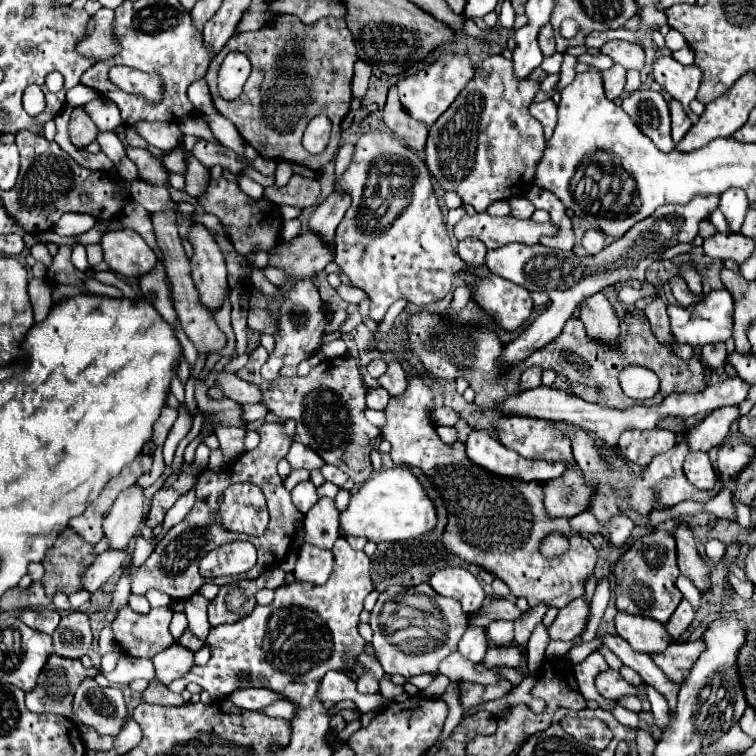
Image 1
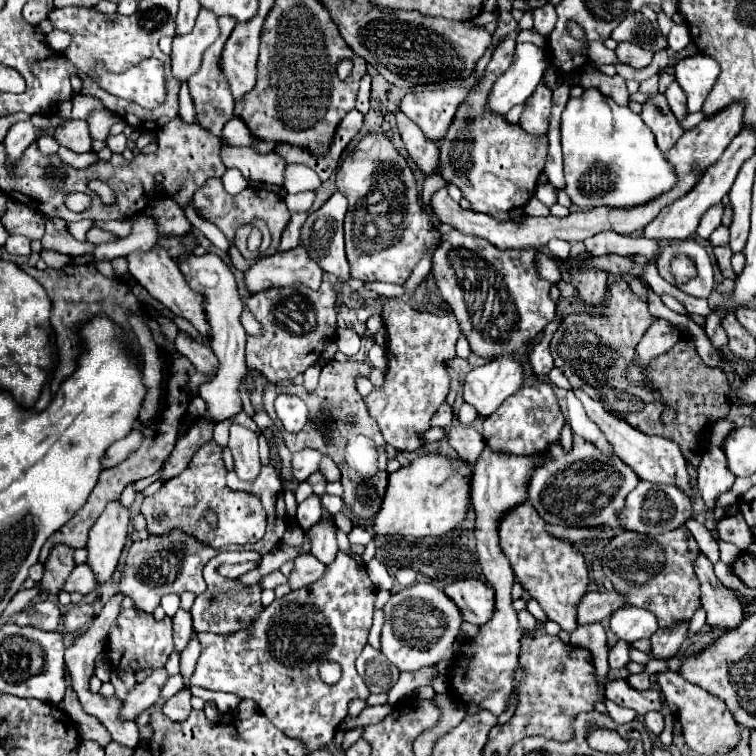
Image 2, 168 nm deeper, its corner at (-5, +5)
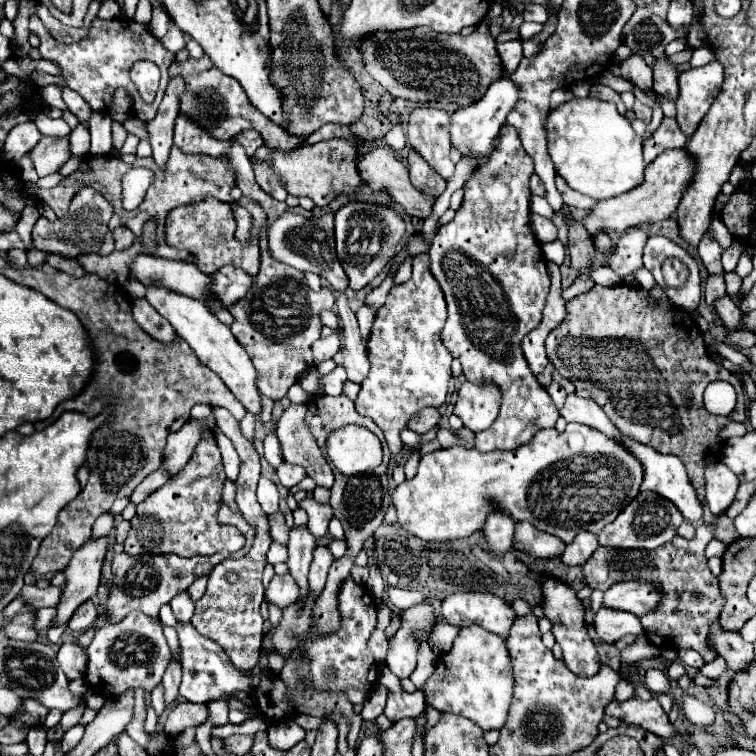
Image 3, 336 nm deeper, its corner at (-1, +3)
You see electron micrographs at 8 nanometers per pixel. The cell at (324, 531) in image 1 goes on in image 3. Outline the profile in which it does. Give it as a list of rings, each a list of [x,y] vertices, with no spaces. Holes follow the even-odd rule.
[[[316,546],[314,548],[314,560],[310,564],[310,574],[308,574],[308,584],[312,592],[322,592],[328,576],[328,568],[334,562],[334,556],[328,546]]]

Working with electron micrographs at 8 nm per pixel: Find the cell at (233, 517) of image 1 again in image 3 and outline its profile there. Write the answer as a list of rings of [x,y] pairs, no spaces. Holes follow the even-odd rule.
[[[206,432],[198,446],[194,448],[188,464],[168,480],[166,486],[152,492],[150,498],[138,504],[136,516],[130,520],[132,528],[124,542],[130,556],[146,552],[172,552],[178,556],[210,556],[222,550],[236,552],[244,546],[244,534],[234,526],[224,526],[216,522],[216,512],[222,502],[224,466],[214,432]]]

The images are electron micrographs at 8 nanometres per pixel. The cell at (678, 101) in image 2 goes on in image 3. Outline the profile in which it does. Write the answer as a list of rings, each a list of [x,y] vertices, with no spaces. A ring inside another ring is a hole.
[[[666,56],[656,58],[654,64],[654,90],[664,96],[666,100],[678,100],[678,72],[676,66],[666,62]]]

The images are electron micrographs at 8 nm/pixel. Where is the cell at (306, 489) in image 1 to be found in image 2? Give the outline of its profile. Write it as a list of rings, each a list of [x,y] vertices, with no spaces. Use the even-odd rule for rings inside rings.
[[[312,494],[308,500],[304,500],[300,506],[298,506],[298,512],[296,512],[296,522],[298,526],[308,532],[310,526],[318,524],[322,516],[322,508],[320,508],[320,498],[316,494]]]

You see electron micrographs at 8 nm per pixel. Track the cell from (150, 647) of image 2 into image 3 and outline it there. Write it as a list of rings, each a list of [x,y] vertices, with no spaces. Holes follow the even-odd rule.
[[[130,612],[124,620],[116,624],[106,624],[100,628],[88,646],[88,670],[86,670],[86,680],[90,682],[90,690],[100,692],[102,696],[118,696],[126,692],[128,688],[136,690],[136,708],[134,708],[134,718],[126,726],[126,732],[130,734],[132,740],[136,740],[142,748],[148,746],[152,740],[152,734],[144,730],[146,722],[146,702],[144,702],[144,692],[152,690],[154,686],[160,684],[162,674],[168,666],[172,652],[166,644],[166,638],[162,634],[162,626],[158,618],[150,618],[144,612]]]

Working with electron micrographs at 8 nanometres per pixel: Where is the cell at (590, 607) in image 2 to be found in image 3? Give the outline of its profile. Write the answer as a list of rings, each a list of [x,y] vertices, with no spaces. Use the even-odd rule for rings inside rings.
[[[628,580],[610,586],[604,592],[604,600],[602,600],[602,608],[626,610],[636,616],[654,610],[656,604],[658,604],[656,588],[650,586],[650,582],[640,582],[640,580]]]

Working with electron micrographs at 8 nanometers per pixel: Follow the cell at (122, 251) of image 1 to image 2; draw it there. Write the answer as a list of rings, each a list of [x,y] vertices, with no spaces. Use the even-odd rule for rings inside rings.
[[[156,244],[146,254],[142,254],[142,252],[130,254],[128,256],[128,268],[130,268],[130,274],[138,280],[140,286],[144,286],[148,290],[148,294],[152,298],[156,298],[160,304],[164,304],[172,314],[186,318],[198,330],[202,342],[206,346],[210,346],[210,324],[206,322],[206,314],[202,310],[202,296],[196,294],[194,290],[190,290],[190,286],[186,284],[186,280],[182,276],[182,272],[178,270],[176,262],[168,256],[168,252],[160,244]]]

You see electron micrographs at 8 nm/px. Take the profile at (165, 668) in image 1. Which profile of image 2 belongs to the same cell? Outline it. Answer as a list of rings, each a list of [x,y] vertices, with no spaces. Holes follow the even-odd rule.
[[[158,668],[144,682],[138,682],[122,700],[118,716],[124,720],[136,720],[144,710],[148,710],[160,698],[160,690],[166,684],[166,680],[168,680],[166,670]]]

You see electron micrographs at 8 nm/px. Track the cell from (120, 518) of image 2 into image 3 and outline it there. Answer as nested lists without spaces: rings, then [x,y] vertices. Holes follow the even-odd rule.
[[[100,536],[90,538],[82,548],[78,548],[78,552],[74,552],[66,568],[66,592],[62,594],[62,604],[58,604],[58,616],[54,624],[68,622],[74,610],[98,592],[100,572],[108,546],[110,538]]]

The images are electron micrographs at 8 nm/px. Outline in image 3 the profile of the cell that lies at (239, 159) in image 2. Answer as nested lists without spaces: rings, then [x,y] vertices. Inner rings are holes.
[[[332,138],[312,146],[294,148],[294,150],[274,150],[268,146],[260,146],[252,156],[252,162],[266,164],[284,184],[288,194],[292,196],[308,196],[316,206],[328,206],[336,194],[356,190],[360,178],[356,170],[358,146],[352,140]]]

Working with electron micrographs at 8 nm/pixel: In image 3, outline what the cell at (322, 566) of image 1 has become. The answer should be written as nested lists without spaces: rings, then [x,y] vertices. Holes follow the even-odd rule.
[[[290,572],[284,574],[284,576],[274,576],[270,586],[266,588],[266,600],[274,602],[278,608],[286,608],[288,604],[296,602],[296,598],[300,594],[298,590],[300,590],[300,586],[290,576]]]

